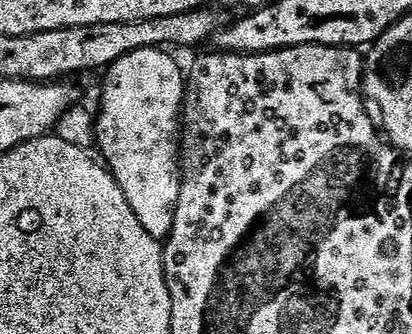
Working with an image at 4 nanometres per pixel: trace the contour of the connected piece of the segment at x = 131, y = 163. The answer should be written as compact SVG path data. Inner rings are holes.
M142 48L133 54L125 54L125 58L106 69L103 105L99 112L97 108L98 151L103 151L106 167L114 172L116 182L142 226L160 242L166 241L173 230L181 183L181 113L185 72L179 69L178 62L170 54L163 48Z

